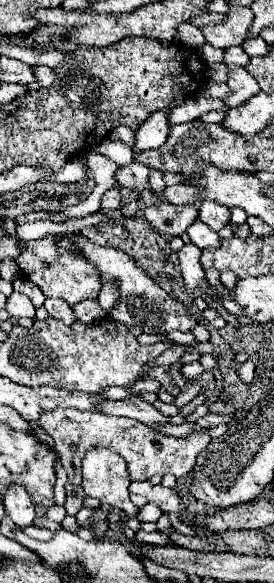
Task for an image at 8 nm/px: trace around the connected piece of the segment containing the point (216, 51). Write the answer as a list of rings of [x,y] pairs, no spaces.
[[[203,44],[201,46],[201,56],[205,62],[221,62],[223,60],[223,54],[225,54],[225,48],[209,48],[209,44]]]

